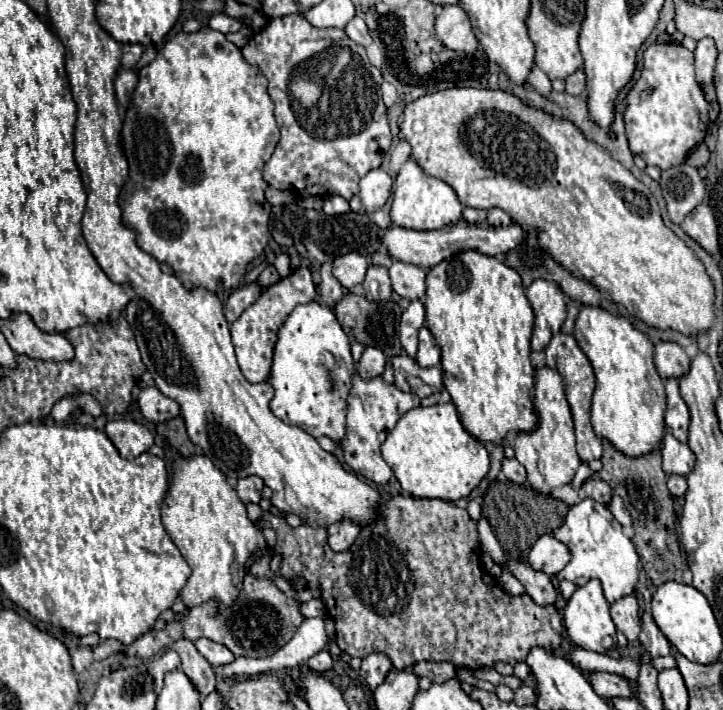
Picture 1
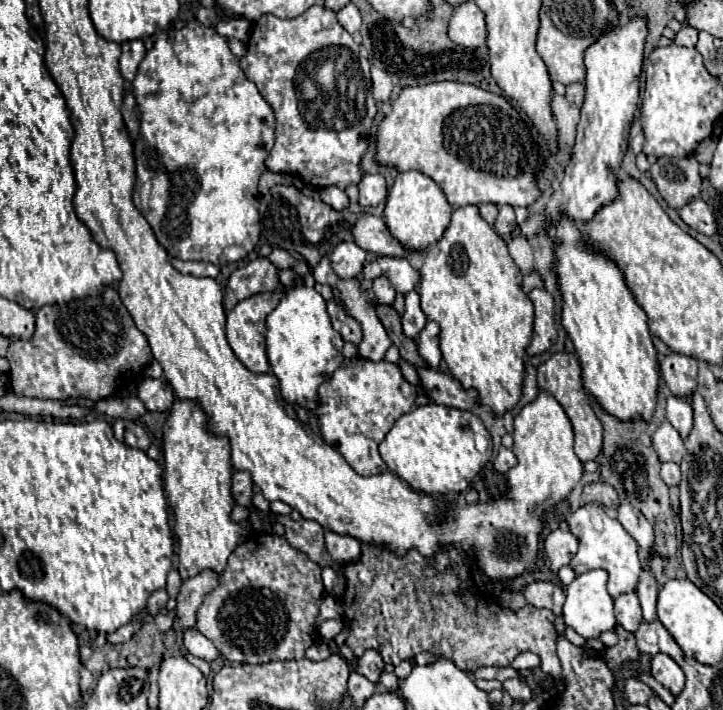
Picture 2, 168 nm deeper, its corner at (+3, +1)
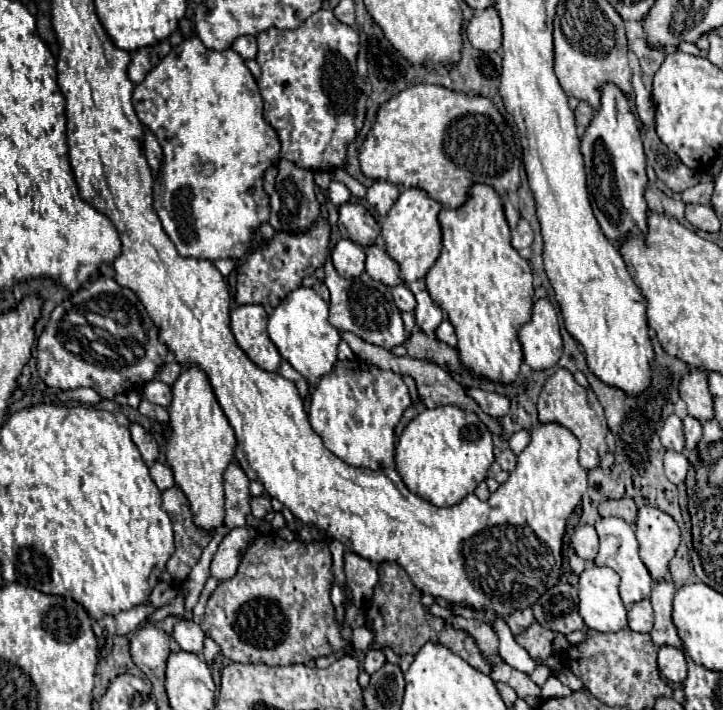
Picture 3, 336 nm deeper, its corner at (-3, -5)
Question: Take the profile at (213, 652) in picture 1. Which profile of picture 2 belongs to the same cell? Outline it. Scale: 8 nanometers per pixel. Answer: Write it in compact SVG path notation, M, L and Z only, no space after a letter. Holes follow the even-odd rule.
M195 628L185 632L185 646L187 646L187 650L189 650L193 656L203 658L203 660L209 662L209 664L215 662L215 660L221 656L221 654L217 652L215 644L213 644L209 638L205 638L203 634L199 634Z

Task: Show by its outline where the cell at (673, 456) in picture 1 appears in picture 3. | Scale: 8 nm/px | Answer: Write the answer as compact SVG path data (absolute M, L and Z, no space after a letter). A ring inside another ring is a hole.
M671 414L661 430L661 444L667 448L667 450L677 450L677 452L683 452L683 442L685 442L685 436L683 436L683 424L681 424L681 418Z

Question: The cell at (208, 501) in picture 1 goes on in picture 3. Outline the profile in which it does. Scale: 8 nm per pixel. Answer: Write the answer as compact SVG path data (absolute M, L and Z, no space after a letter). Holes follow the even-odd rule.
M189 364L171 388L171 438L167 442L167 462L175 472L175 484L189 498L189 508L193 512L195 524L213 532L223 524L225 518L223 472L233 460L235 432L213 394L205 370L201 370L197 364Z

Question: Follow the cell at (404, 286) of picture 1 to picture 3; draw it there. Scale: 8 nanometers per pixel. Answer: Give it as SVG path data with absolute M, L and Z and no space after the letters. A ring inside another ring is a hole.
M371 244L363 248L365 252L365 272L383 282L385 286L399 286L403 284L399 278L399 266L387 256L385 248L381 244Z

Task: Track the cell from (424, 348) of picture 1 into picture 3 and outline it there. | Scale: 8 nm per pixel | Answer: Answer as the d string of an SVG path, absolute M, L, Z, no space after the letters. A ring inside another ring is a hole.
M443 320L441 324L439 324L439 328L437 328L437 338L441 340L441 342L445 342L445 344L449 344L449 346L457 346L457 336L455 336L455 328L453 328L453 324L449 322L449 320Z

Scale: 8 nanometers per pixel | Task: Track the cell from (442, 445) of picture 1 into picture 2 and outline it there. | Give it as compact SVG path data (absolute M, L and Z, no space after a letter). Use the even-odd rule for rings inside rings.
M435 402L417 406L409 414L401 416L379 444L379 454L389 470L405 480L413 490L421 490L431 496L467 490L492 452L492 439L479 416L469 410L445 408Z

